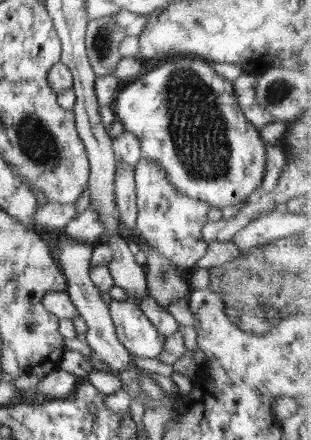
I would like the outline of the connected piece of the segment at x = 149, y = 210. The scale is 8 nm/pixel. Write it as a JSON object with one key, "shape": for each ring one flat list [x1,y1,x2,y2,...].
{"shape":[[141,158,135,165,135,192,137,194,137,223,141,236,152,248,170,258,182,269,193,270,207,251,202,227,208,221,211,206,203,200,179,194,169,183,163,168]]}

